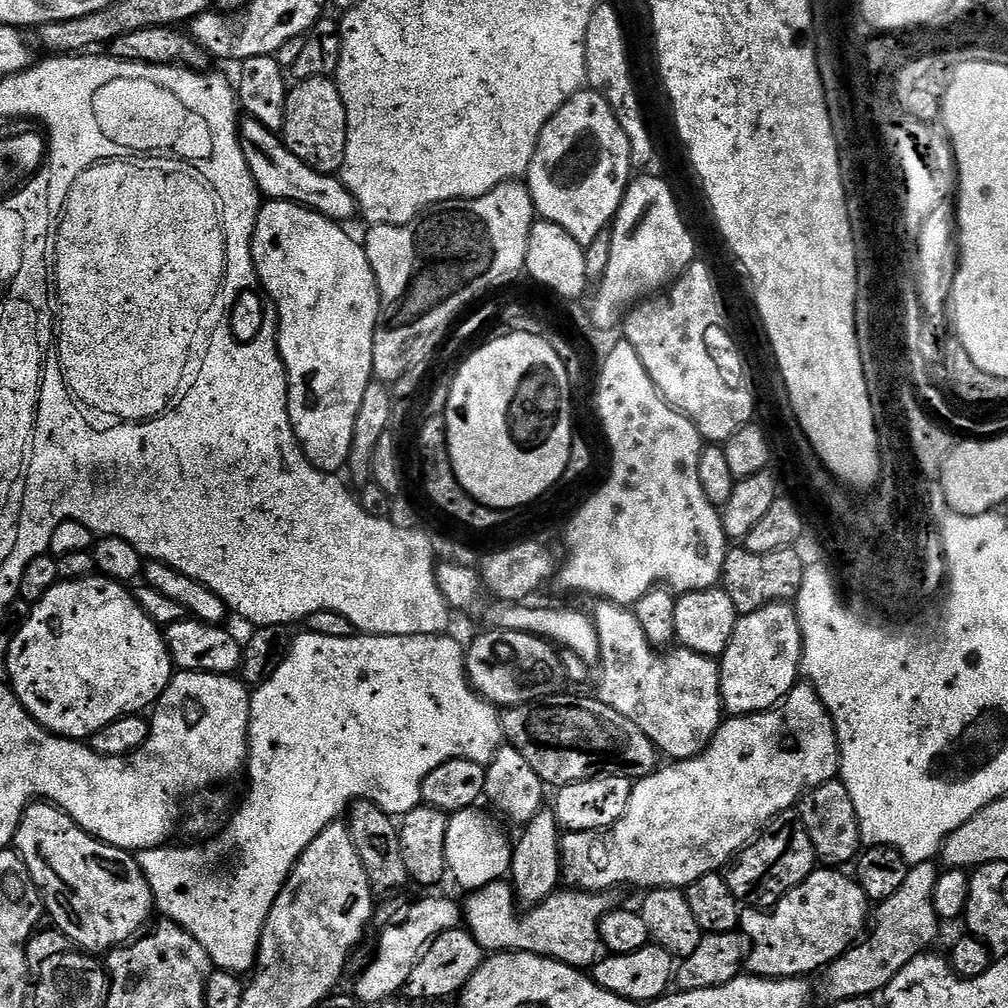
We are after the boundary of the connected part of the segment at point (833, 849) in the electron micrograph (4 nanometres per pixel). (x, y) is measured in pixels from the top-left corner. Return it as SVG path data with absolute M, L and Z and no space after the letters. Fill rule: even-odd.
M839 779L827 780L822 786L812 788L809 792L804 793L798 801L798 819L802 826L806 826L806 834L810 834L810 842L816 851L817 861L821 865L839 869L840 864L851 865L856 857L862 851L862 841L860 838L860 823L858 814L854 810L854 798L850 798L850 790Z

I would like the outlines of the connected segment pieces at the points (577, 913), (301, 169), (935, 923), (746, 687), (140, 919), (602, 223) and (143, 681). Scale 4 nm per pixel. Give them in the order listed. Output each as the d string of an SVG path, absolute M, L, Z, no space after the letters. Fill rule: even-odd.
M499 879L485 888L479 888L468 896L468 901L462 904L462 920L467 931L480 943L480 947L488 954L502 952L533 952L536 956L544 956L548 960L557 960L563 964L569 964L571 968L581 970L591 969L602 952L600 942L600 923L607 912L617 907L618 900L615 895L603 892L582 892L579 890L557 890L552 896L543 900L540 904L529 907L528 912L520 920L521 909L512 891L511 883L507 879Z
M241 119L238 127L246 166L257 188L268 200L290 200L294 204L303 204L304 207L322 214L326 219L337 222L357 219L358 209L354 194L350 194L350 190L341 182L339 175L319 172L306 166L306 162L294 158L294 154L290 154L283 139L277 133L266 130L266 126L262 126L257 120Z
M929 862L909 867L906 882L902 882L902 886L898 886L898 890L877 907L880 908L877 912L875 909L867 935L823 969L824 981L821 982L820 988L818 984L819 995L821 992L829 1002L835 1002L853 1000L855 996L883 993L884 989L895 981L902 966L931 949L928 947L935 942L942 927L934 904L934 886L940 877L936 866L935 863Z
M791 603L762 606L762 610L745 612L734 626L734 634L726 646L720 662L720 689L725 713L732 716L752 716L755 712L768 712L775 708L788 691L795 688L802 676L804 639L800 633L800 619Z
M33 802L24 809L24 813L20 819L20 825L16 831L14 848L20 859L23 860L25 866L28 867L28 872L32 875L32 881L36 883L36 888L40 892L43 911L47 913L47 915L48 912L52 915L52 920L56 923L53 925L55 925L59 931L63 932L73 944L79 946L83 951L89 954L107 954L111 952L112 949L119 948L129 943L129 941L141 931L139 928L147 922L148 915L153 915L154 905L152 902L152 891L146 882L146 878L142 874L142 870L138 866L135 855L133 855L131 851L115 848L114 846L104 843L103 840L97 840L95 836L90 835L89 832L78 827L74 822L74 818L67 816L61 808L56 807L54 804Z
M581 90L559 108L550 122L546 122L526 173L526 187L532 195L533 206L543 219L562 226L570 238L587 246L616 219L616 211L624 200L624 191L629 186L633 172L630 142L618 122L615 110L608 104L608 97L601 96L599 92Z
M93 574L81 580L60 580L38 603L31 605L28 621L16 632L16 637L8 644L8 676L12 693L19 698L22 706L35 718L43 728L53 732L56 736L65 736L67 740L87 741L102 726L114 722L123 716L143 713L143 708L151 709L159 700L160 695L166 690L166 686L172 681L174 665L172 656L168 652L168 643L164 641L164 632L161 625L153 622L148 615L140 608L135 595L128 592L123 583L119 580L111 580L108 576Z

